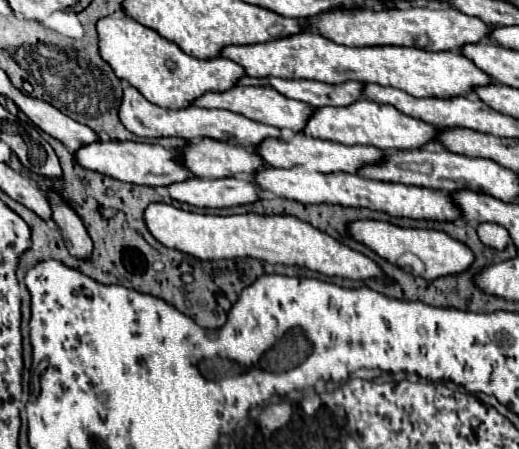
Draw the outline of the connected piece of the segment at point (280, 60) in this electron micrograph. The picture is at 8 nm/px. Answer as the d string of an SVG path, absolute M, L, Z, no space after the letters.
M302 32L290 38L270 40L254 46L226 46L222 50L224 58L234 60L244 66L248 76L264 78L304 78L304 80L320 80L328 84L344 84L348 80L358 80L364 84L380 84L392 86L408 92L416 98L456 98L470 96L478 86L492 84L492 78L482 72L472 60L468 60L462 52L426 52L420 48L404 48L404 46L366 46L366 48L350 48L340 46L316 32Z

